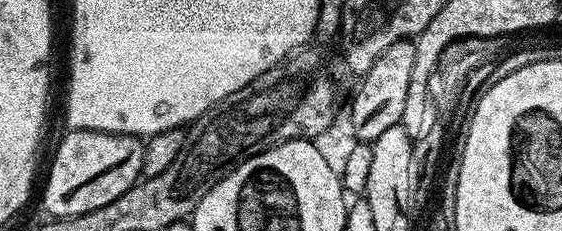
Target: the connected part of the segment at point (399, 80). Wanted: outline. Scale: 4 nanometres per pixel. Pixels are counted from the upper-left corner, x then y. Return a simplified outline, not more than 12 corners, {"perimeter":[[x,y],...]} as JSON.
{"perimeter":[[415,42],[369,67],[351,101],[354,140],[400,124]]}

